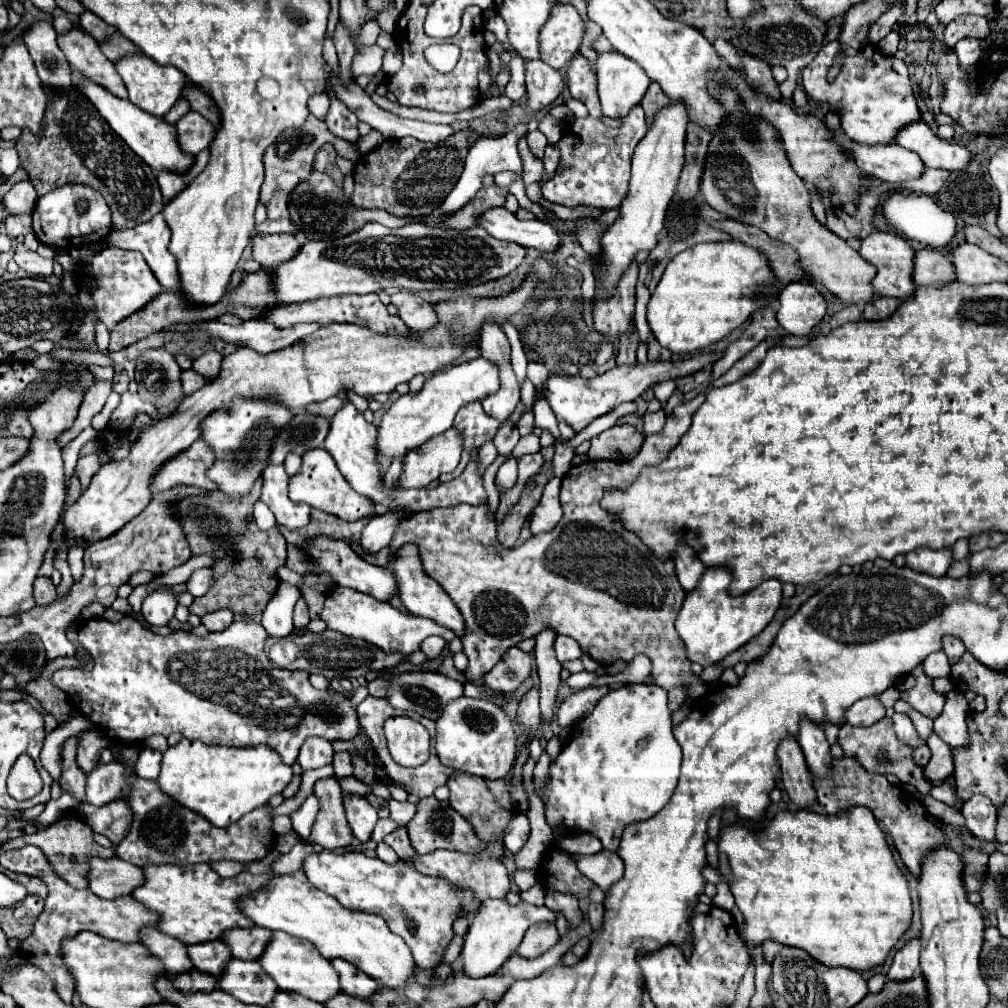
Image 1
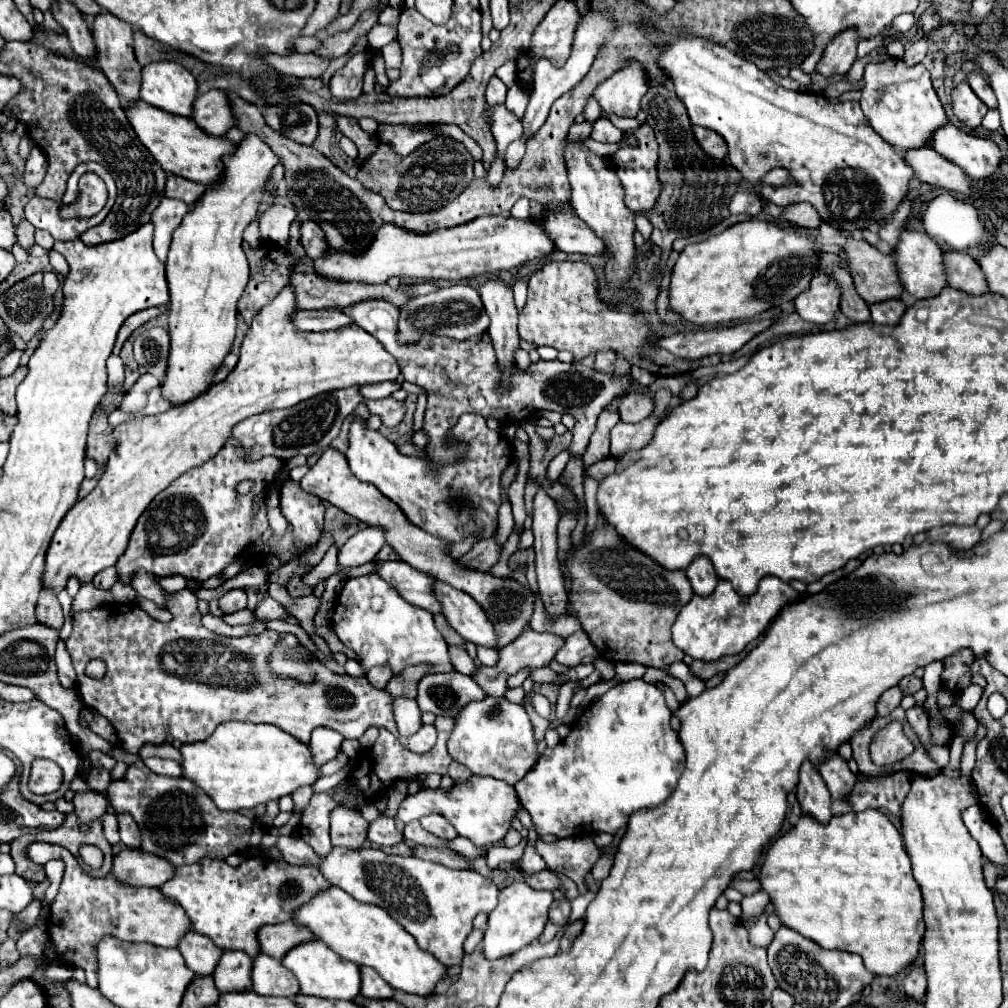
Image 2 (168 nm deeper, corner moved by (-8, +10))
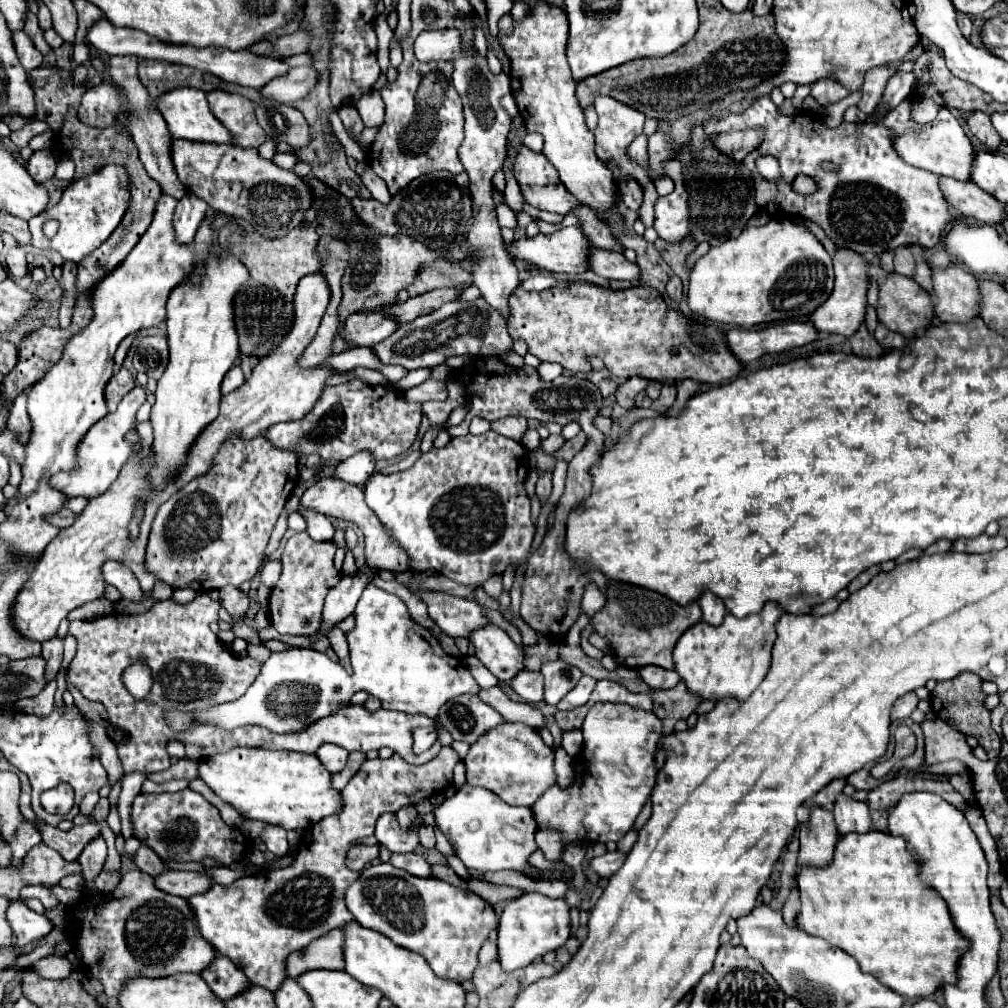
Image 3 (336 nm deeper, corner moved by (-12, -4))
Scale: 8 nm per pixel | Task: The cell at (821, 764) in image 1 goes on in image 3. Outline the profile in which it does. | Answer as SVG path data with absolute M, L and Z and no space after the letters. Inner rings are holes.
M839 794L833 806L835 814L835 824L839 834L849 834L849 832L869 832L871 830L871 816L869 816L869 806L865 802L853 800L845 794Z

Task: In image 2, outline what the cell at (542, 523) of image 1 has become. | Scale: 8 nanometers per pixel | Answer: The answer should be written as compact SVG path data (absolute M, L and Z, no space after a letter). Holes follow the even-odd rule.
M543 488L537 490L535 500L533 500L533 534L535 534L535 568L537 568L537 578L539 578L539 594L545 604L545 610L553 616L565 614L567 610L567 594L563 588L563 576L559 570L559 560L557 560L557 522L559 522L559 512L555 506L555 500L547 496Z

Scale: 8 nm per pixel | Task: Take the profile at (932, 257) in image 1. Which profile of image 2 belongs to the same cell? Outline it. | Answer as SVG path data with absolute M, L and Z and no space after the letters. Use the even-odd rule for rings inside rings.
M947 250L945 266L947 266L947 278L949 278L951 288L957 288L957 290L961 290L965 294L973 294L973 296L991 292L985 282L985 274L983 274L979 262L975 258L971 258L969 254Z

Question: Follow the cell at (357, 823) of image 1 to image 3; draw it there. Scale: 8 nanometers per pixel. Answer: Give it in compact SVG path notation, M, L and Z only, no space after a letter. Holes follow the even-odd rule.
M393 852L389 864L397 866L397 868L401 868L401 870L407 870L407 872L413 874L413 876L423 876L423 878L431 876L431 868L429 868L427 860L425 860L421 854L415 854L415 852L407 852L407 854L397 854L397 852Z

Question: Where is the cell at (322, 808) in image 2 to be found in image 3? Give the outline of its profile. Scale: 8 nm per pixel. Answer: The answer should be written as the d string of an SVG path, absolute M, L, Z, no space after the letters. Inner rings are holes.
M443 746L439 756L435 756L431 762L427 762L423 766L413 766L413 764L405 762L399 754L393 754L387 760L381 760L381 758L365 760L361 764L359 772L341 790L343 808L337 814L331 814L329 818L321 818L321 822L313 824L305 832L305 838L299 844L303 848L299 850L295 864L269 872L269 878L265 874L257 874L257 876L247 876L247 878L243 876L237 882L233 882L231 886L213 884L205 894L195 894L187 900L197 916L201 936L205 936L205 940L211 942L211 946L215 948L217 954L223 954L231 962L235 962L243 970L243 974L249 978L249 982L275 992L281 986L281 982L287 978L285 958L291 952L305 948L311 940L327 934L333 928L347 924L353 918L353 914L349 914L349 910L345 906L345 898L343 898L345 888L351 882L355 882L355 878L357 878L357 872L353 872L345 866L345 850L349 848L351 840L373 836L375 822L381 814L397 812L403 806L417 804L419 800L429 798L433 792L449 786L453 782L453 768L457 762L459 762L459 756L451 746Z

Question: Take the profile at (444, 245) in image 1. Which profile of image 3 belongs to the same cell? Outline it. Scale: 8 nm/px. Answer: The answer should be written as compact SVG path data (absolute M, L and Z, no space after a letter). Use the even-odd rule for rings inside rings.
M577 226L559 228L553 234L537 234L533 238L523 236L523 238L513 240L511 244L503 242L503 246L513 260L521 260L523 264L529 264L529 266L535 266L535 268L541 268L541 270L547 270L547 272L575 274L575 272L583 272L583 270L589 268L585 264L587 262L587 250L585 248L589 246L589 240L583 236L583 232Z

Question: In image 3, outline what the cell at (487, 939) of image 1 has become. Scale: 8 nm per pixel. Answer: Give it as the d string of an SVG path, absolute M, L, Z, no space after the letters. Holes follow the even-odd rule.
M523 894L509 900L501 912L501 922L497 928L499 964L503 970L517 970L529 966L533 960L541 958L549 950L557 950L571 936L569 906L565 900L553 900L543 894Z

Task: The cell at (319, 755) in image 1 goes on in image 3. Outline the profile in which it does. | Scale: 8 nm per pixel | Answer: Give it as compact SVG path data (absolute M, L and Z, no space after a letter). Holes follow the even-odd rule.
M323 744L319 750L317 750L317 758L321 760L321 764L331 772L339 772L345 768L345 762L347 762L347 756L349 752L345 752L341 746L337 744Z

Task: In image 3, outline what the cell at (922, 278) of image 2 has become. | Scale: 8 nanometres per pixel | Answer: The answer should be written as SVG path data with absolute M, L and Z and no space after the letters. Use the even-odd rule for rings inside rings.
M961 266L931 268L933 312L941 322L969 322L977 316L977 278Z

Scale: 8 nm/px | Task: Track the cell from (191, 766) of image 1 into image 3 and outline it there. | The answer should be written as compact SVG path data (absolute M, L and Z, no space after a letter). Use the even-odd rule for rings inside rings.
M235 746L199 762L199 778L241 816L281 824L285 830L309 828L323 816L337 812L341 794L331 786L329 772L315 754Z

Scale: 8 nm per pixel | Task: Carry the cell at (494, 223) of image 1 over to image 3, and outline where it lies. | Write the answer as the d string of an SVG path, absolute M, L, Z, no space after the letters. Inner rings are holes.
M589 246L589 256L587 256L589 268L609 280L639 280L639 266L629 262L623 252L615 250L601 250L595 246Z

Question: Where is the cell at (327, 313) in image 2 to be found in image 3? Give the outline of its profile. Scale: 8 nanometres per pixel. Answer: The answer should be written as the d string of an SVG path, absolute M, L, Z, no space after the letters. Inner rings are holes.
M351 314L345 318L339 336L353 346L375 346L397 330L397 322L393 318L381 314Z

